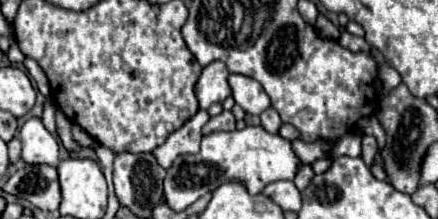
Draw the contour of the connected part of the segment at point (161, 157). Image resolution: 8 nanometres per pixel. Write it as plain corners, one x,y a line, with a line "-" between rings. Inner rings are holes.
198,111
188,123
182,125
182,129
174,131
158,149
152,151
156,161
168,169
174,163
174,157
178,155
192,155
198,153
200,149
200,139
202,139
202,125
208,121
206,111

